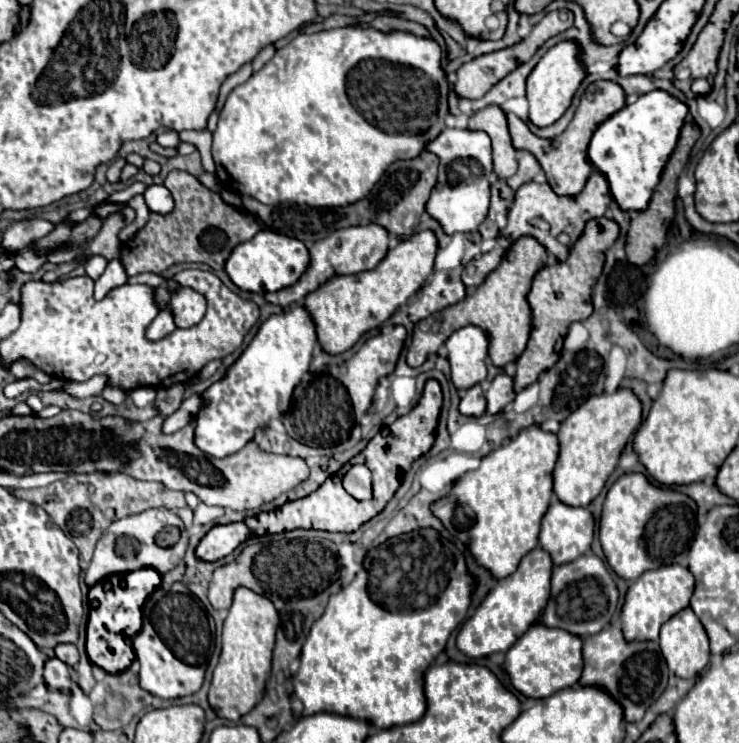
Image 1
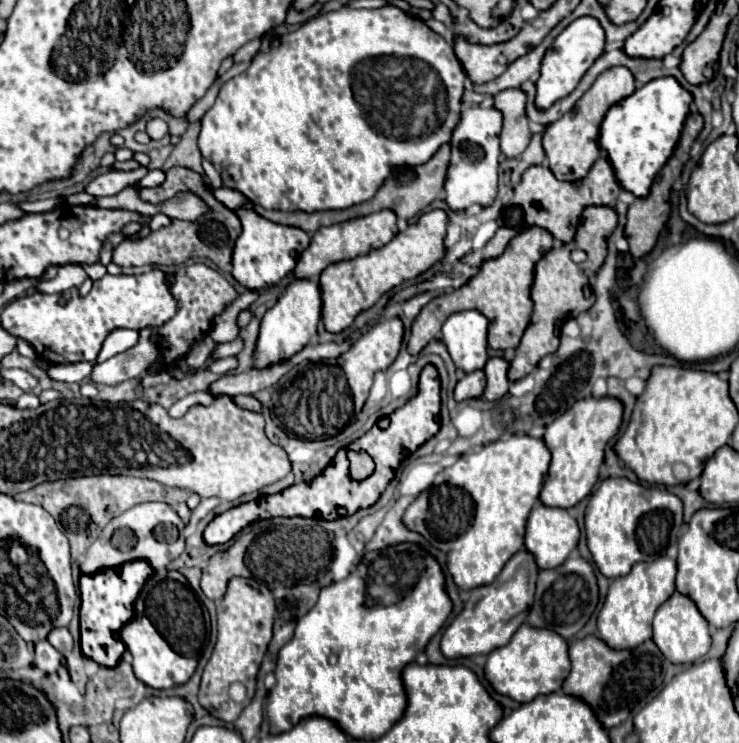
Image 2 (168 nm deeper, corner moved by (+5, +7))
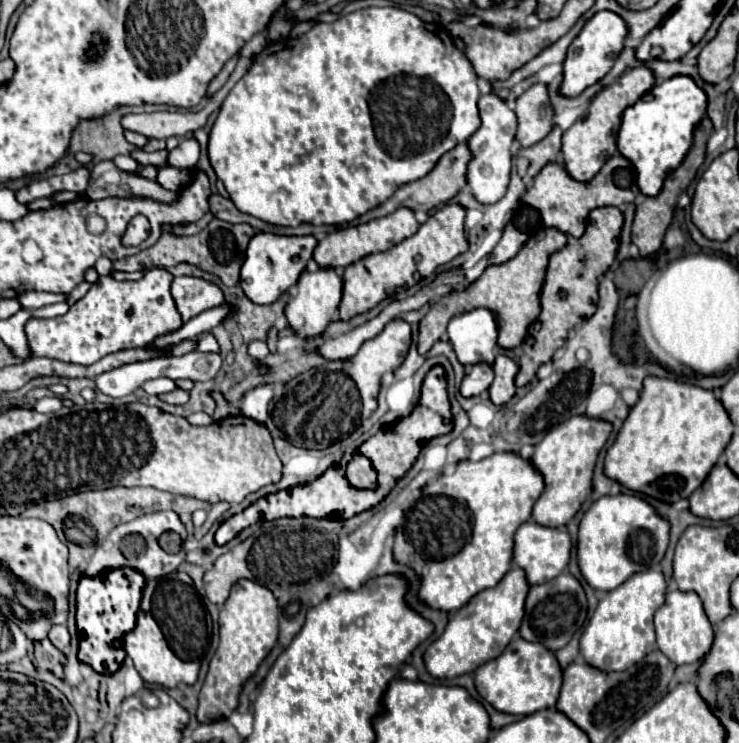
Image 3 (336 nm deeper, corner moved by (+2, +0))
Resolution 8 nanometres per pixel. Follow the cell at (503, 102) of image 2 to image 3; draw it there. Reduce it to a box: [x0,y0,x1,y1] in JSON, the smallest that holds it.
[514,83,552,147]

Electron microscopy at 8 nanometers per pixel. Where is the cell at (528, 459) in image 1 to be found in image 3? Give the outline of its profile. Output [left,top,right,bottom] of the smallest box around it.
[394,451,544,611]

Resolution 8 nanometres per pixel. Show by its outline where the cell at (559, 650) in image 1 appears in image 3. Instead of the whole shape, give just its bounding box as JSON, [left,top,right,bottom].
[474,637,562,715]

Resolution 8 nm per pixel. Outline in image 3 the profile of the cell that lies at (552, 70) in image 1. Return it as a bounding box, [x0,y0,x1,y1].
[560,11,628,97]

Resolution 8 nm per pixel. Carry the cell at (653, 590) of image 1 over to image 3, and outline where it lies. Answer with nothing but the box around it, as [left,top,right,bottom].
[580,571,666,671]

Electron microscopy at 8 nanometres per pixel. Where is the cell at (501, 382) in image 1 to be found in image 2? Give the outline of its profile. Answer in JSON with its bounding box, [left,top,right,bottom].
[483,358,509,400]

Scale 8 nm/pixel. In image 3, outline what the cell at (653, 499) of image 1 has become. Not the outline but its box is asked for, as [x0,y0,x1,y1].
[578,493,668,591]

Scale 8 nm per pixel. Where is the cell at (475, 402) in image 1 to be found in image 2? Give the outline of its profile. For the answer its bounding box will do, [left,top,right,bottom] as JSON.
[455,370,485,402]

